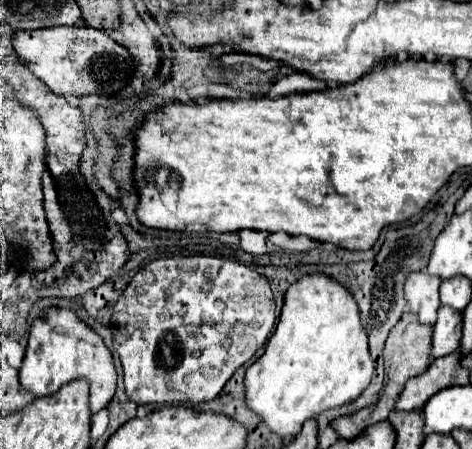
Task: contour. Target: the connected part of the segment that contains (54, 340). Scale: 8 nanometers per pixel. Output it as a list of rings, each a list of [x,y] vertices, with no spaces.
[[[46,307],[32,321],[26,355],[20,367],[22,385],[34,393],[34,397],[44,397],[56,393],[64,383],[86,377],[90,383],[90,411],[98,413],[106,407],[116,391],[116,369],[114,359],[102,337],[90,329],[72,309]]]

